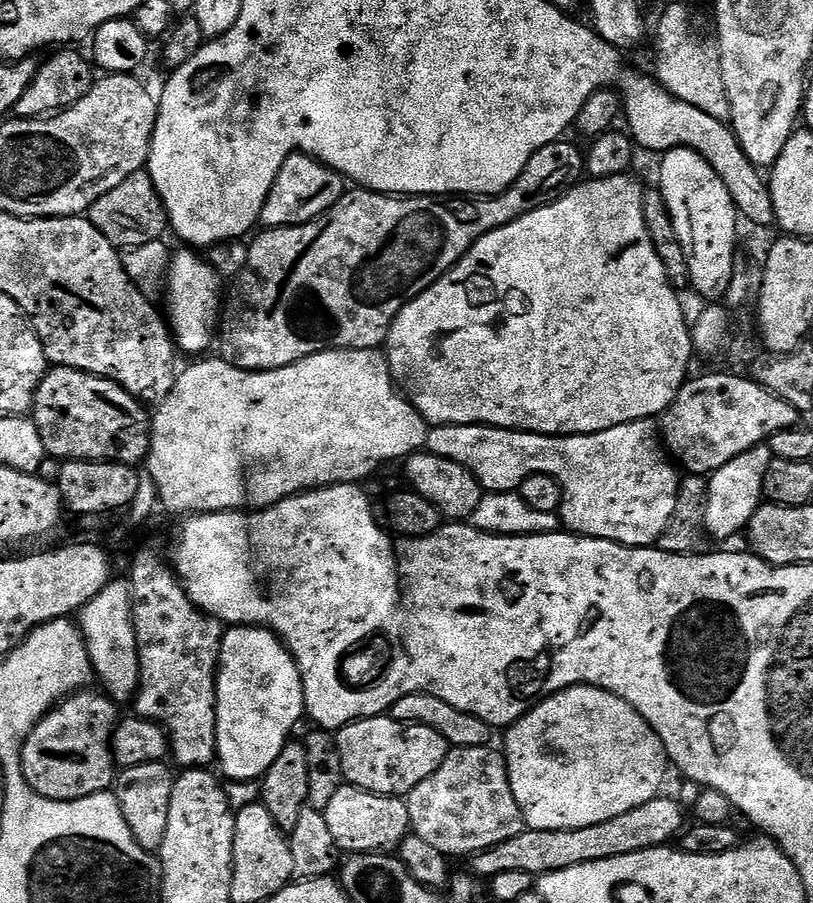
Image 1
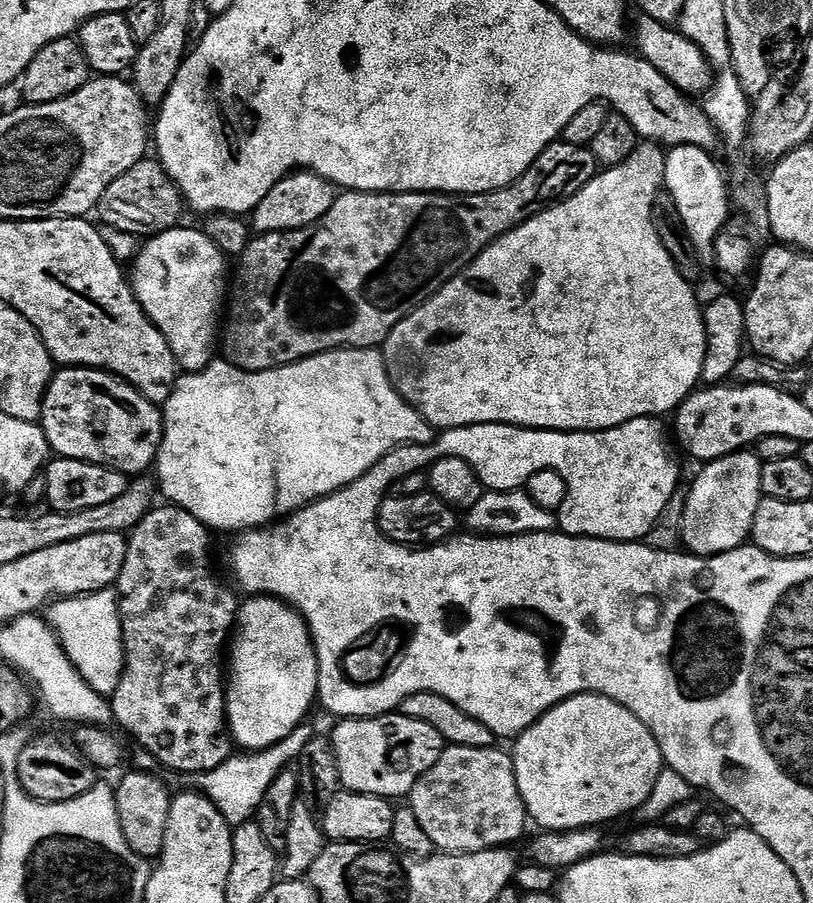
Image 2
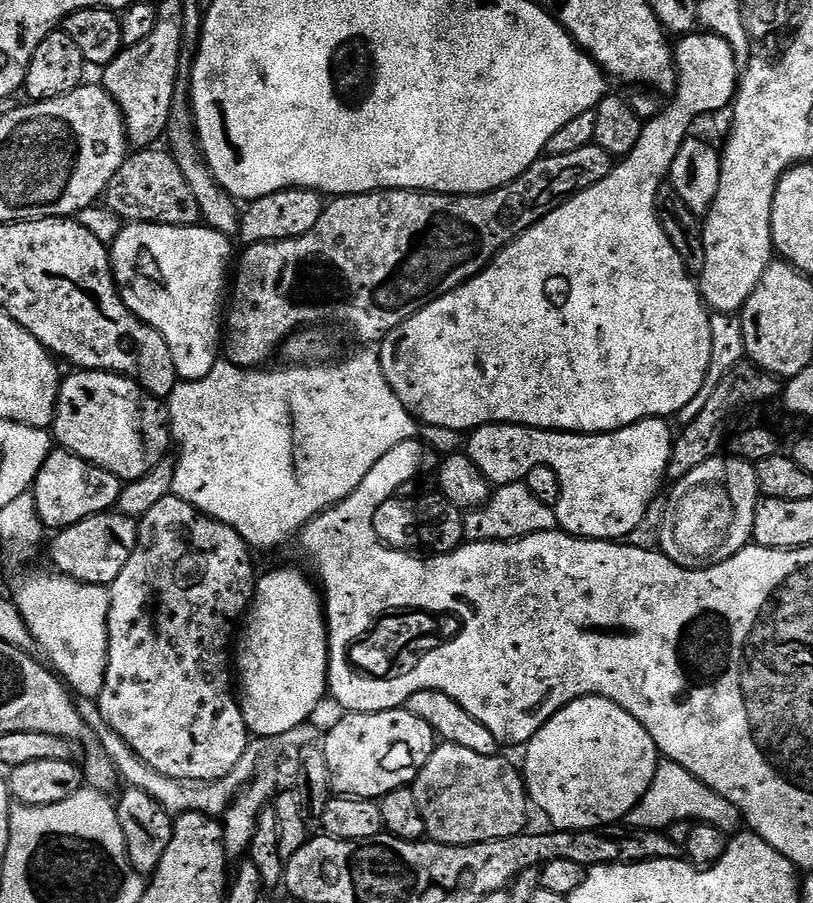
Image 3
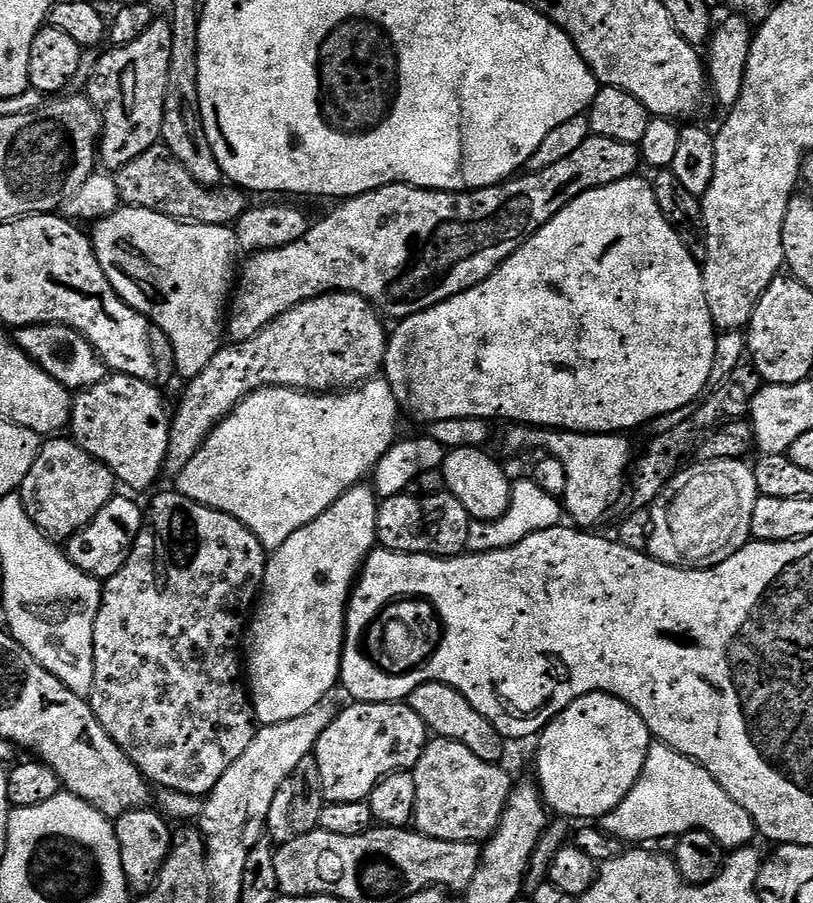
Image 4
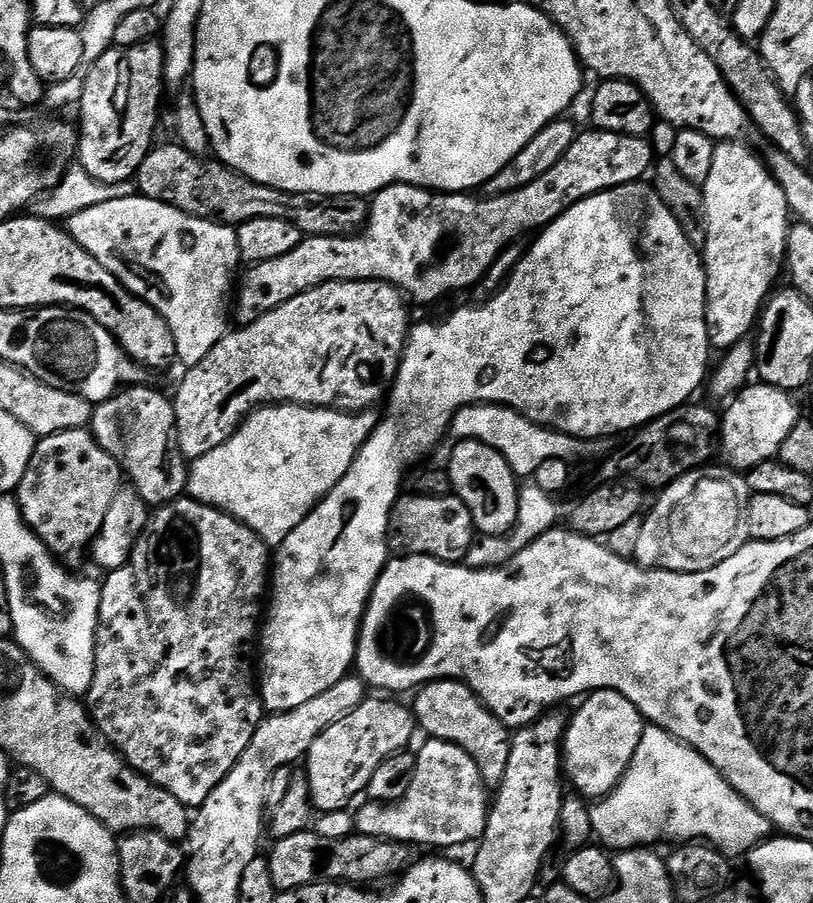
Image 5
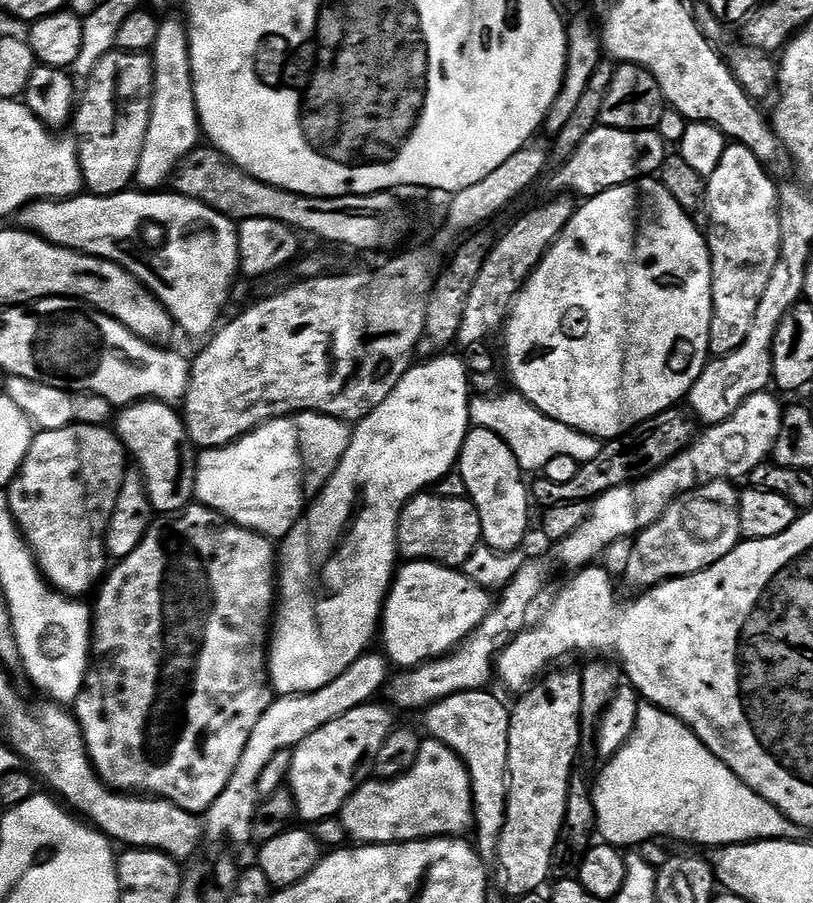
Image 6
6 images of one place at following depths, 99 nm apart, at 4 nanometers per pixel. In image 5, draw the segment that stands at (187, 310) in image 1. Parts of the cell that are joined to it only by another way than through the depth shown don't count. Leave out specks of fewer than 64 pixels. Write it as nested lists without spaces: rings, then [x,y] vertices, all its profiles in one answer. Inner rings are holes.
[[[137,194],[134,196],[118,195],[110,202],[98,202],[98,206],[90,206],[88,210],[78,210],[78,214],[68,217],[66,230],[72,235],[74,242],[78,242],[78,246],[82,246],[82,250],[86,250],[86,254],[93,256],[102,267],[110,270],[110,274],[114,274],[114,278],[118,278],[118,282],[127,292],[133,292],[139,300],[145,300],[168,323],[170,330],[174,334],[177,361],[181,365],[184,363],[183,367],[185,369],[190,369],[198,362],[202,362],[202,358],[206,358],[206,354],[210,354],[210,350],[214,350],[214,346],[218,346],[218,342],[222,342],[222,338],[228,335],[230,331],[230,325],[228,325],[228,320],[230,324],[229,296],[234,288],[234,277],[242,264],[235,227],[227,224],[217,224],[214,220],[203,220],[200,216],[191,216],[174,206]]]

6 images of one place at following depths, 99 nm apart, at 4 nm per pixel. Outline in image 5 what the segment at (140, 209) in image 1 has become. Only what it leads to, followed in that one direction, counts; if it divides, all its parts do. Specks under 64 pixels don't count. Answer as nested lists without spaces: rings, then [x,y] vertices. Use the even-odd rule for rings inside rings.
[[[171,142],[172,144],[164,144],[153,147],[151,152],[146,154],[146,158],[142,162],[142,166],[136,171],[134,183],[138,189],[139,195],[157,200],[163,204],[174,206],[178,210],[182,210],[191,216],[200,216],[203,220],[214,220],[217,224],[227,224],[229,226],[239,226],[250,222],[254,218],[282,218],[282,222],[294,222],[294,226],[298,226],[298,230],[304,232],[305,237],[309,236],[350,236],[359,233],[364,225],[368,223],[369,201],[362,196],[327,196],[326,194],[302,194],[301,192],[287,192],[286,190],[278,190],[274,186],[262,186],[258,182],[254,182],[250,178],[246,178],[240,172],[236,172],[233,168],[227,168],[225,164],[219,162],[211,162],[207,164],[207,159],[195,156],[190,150],[186,150],[179,142]]]

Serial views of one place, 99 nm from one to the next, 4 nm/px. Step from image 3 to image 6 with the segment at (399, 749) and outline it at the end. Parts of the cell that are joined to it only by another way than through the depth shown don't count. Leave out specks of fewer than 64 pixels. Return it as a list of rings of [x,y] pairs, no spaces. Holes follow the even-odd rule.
[[[366,703],[342,714],[342,718],[334,718],[334,722],[326,722],[326,726],[314,730],[314,734],[296,745],[286,784],[292,789],[301,821],[309,820],[309,825],[315,826],[319,820],[333,819],[357,788],[373,775],[378,750],[382,750],[382,742],[394,731],[391,714],[376,703]]]

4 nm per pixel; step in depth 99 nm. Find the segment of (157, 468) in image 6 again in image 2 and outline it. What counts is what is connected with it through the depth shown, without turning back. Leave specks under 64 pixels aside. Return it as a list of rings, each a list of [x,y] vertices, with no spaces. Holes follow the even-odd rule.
[[[61,367],[48,384],[38,423],[46,434],[49,449],[57,457],[101,464],[123,472],[129,478],[139,477],[155,465],[160,444],[164,441],[163,411],[119,376],[99,368]]]

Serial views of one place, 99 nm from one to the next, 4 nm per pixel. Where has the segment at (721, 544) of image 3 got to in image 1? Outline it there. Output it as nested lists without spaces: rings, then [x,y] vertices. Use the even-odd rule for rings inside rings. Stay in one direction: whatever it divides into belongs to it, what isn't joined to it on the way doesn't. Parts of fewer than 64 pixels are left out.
[[[766,446],[750,449],[738,454],[732,461],[709,475],[706,480],[704,498],[704,530],[709,537],[716,540],[728,540],[747,529],[748,523],[756,509],[761,507],[764,494],[766,470],[772,465],[774,457]]]

